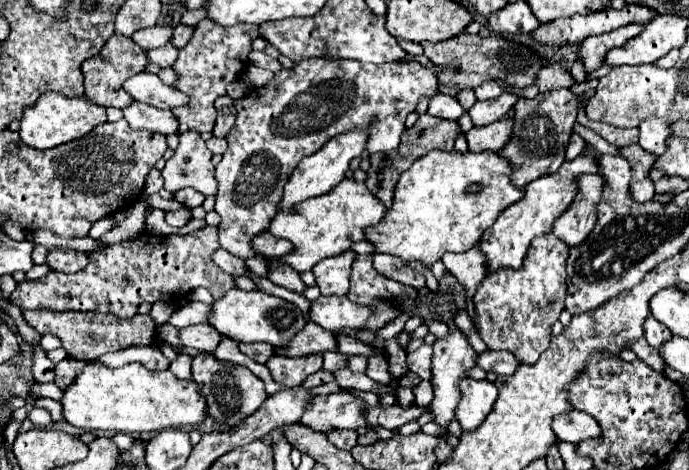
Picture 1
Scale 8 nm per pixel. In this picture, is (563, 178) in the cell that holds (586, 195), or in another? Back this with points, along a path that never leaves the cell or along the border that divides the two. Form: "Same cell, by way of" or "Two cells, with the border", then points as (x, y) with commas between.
Two cells, with the border (565, 214), (577, 195), (577, 187), (574, 185), (575, 178), (581, 174), (599, 173), (600, 171)

